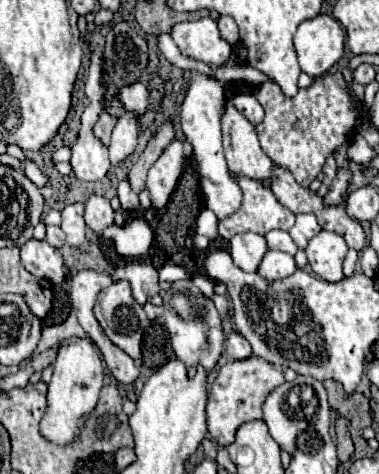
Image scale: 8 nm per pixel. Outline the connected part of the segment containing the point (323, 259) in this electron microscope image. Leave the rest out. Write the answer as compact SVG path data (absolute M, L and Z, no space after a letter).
M321 230L315 238L309 240L305 252L311 270L319 278L327 282L343 280L343 260L347 254L347 244L341 236Z

